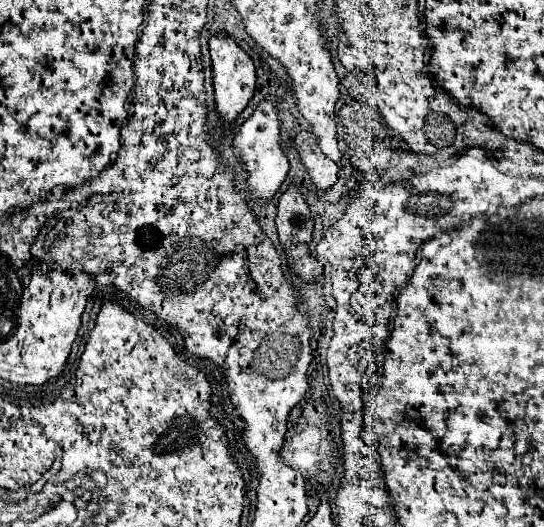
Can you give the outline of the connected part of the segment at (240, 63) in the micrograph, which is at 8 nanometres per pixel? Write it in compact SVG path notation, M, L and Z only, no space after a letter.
M226 33L212 35L210 41L210 55L212 55L212 69L214 69L214 95L216 95L216 109L226 121L234 121L236 115L248 105L256 89L256 67L252 57L234 39Z

